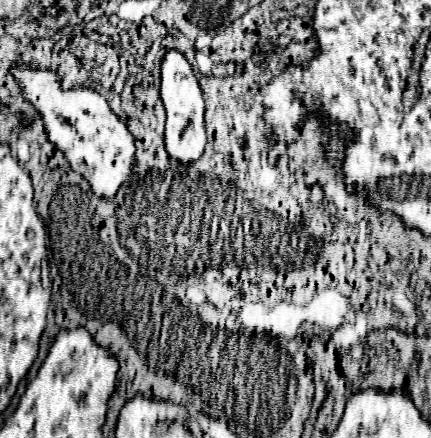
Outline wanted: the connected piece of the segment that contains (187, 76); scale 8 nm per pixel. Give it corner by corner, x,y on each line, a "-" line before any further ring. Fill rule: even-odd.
170,49
162,57
160,65
160,97
166,107
166,113
172,113
172,121
166,121
166,133
164,143
170,157
174,157
180,163
192,163
196,161
206,145
206,131
204,131
204,97
200,83
194,75
192,65
188,59
178,51

